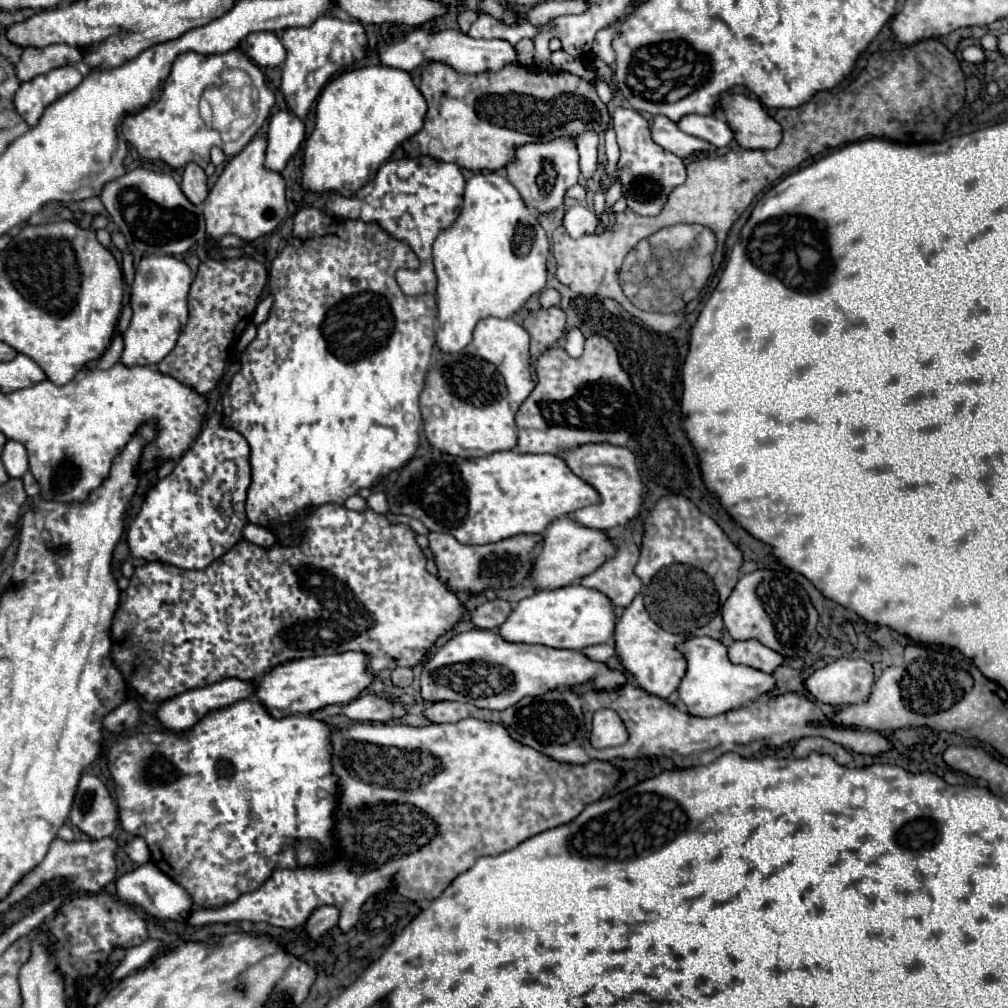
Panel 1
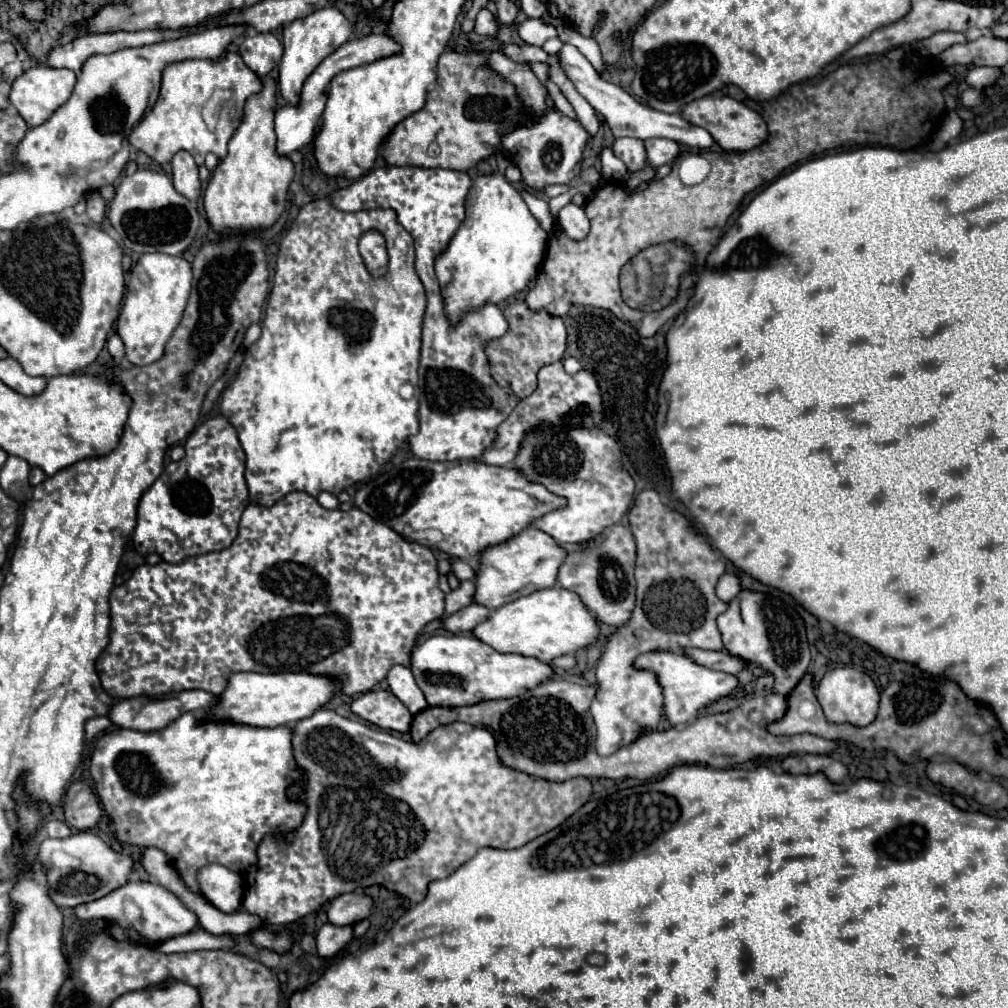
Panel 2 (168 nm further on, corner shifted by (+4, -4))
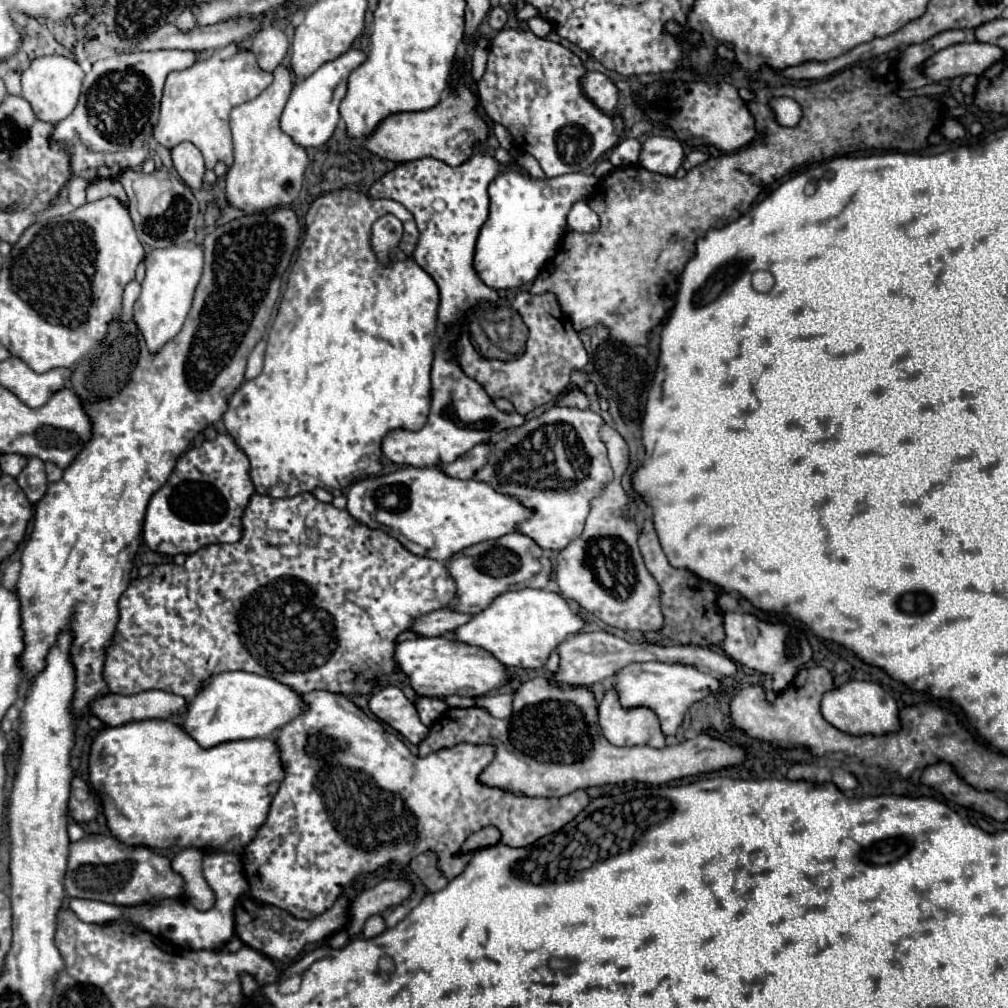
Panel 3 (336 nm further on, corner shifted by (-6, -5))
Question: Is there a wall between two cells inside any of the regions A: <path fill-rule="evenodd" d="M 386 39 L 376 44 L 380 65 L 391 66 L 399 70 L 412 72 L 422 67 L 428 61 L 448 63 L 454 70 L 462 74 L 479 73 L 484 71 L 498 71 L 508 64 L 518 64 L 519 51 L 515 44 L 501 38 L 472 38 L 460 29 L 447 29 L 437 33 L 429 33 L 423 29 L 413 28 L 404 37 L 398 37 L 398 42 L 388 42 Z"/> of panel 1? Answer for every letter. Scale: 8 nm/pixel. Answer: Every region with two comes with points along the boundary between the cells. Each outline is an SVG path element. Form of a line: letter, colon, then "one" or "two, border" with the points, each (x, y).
A: one

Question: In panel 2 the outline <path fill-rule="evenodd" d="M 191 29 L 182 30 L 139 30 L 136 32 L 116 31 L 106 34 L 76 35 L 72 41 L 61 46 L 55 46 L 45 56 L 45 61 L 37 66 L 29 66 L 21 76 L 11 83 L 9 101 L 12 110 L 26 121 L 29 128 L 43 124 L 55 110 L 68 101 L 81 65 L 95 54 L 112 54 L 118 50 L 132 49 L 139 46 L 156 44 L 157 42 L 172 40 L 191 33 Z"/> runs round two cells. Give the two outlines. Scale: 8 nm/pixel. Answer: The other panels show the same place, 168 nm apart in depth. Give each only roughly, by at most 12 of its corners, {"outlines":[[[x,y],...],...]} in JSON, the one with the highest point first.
{"outlines":[[[182,30],[116,31],[76,35],[55,46],[45,65],[79,74],[95,54],[156,44],[191,33]],[[44,62],[11,83],[12,110],[29,128],[68,101],[73,70]]]}

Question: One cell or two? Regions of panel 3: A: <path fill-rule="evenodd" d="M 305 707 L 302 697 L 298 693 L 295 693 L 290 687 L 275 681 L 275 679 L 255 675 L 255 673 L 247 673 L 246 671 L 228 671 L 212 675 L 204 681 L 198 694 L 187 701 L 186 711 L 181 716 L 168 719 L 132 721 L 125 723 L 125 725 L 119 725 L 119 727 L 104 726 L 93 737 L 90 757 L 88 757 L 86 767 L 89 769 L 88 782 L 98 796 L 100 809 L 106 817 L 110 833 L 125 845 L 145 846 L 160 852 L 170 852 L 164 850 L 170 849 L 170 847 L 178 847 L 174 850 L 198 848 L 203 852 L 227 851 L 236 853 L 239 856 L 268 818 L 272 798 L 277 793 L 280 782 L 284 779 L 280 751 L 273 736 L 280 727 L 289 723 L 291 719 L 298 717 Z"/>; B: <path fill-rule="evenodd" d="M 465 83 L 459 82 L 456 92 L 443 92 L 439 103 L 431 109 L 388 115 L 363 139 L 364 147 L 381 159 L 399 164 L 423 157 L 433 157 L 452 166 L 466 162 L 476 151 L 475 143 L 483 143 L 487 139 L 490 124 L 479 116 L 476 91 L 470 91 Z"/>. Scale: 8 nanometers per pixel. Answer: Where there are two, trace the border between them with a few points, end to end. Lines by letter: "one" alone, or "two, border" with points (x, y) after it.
A: two, border (171, 718), (172, 721), (204, 748), (209, 748), (227, 740), (256, 737), (272, 738)
B: one

